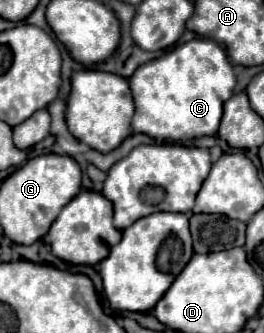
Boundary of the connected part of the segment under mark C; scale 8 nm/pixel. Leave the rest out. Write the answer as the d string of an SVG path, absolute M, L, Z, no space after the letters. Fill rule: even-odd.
M191 39L137 67L129 85L135 101L133 131L161 141L179 141L217 135L223 103L233 95L235 73L217 41Z

